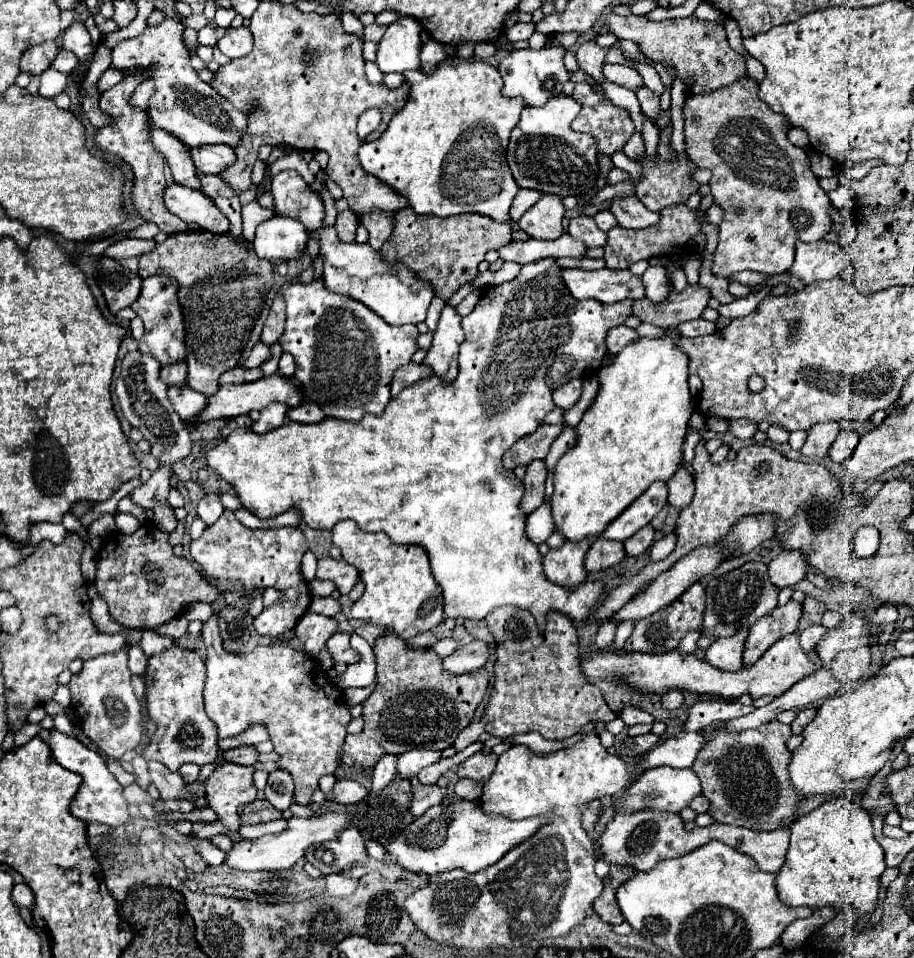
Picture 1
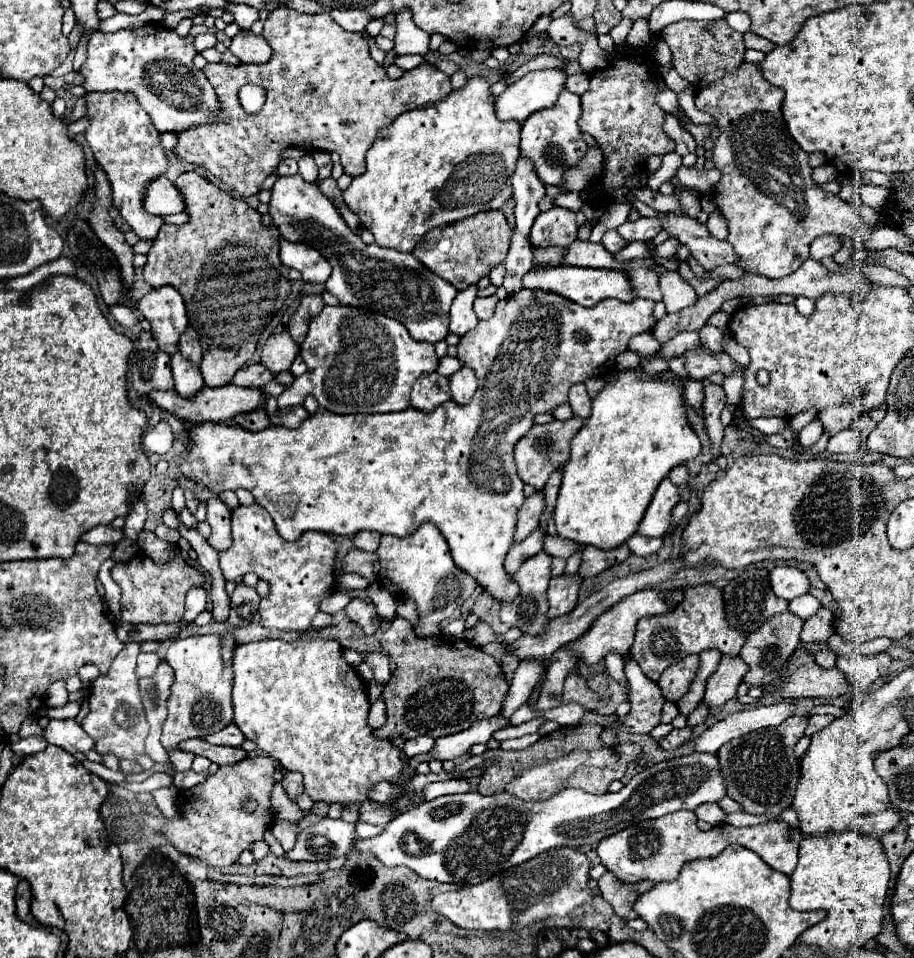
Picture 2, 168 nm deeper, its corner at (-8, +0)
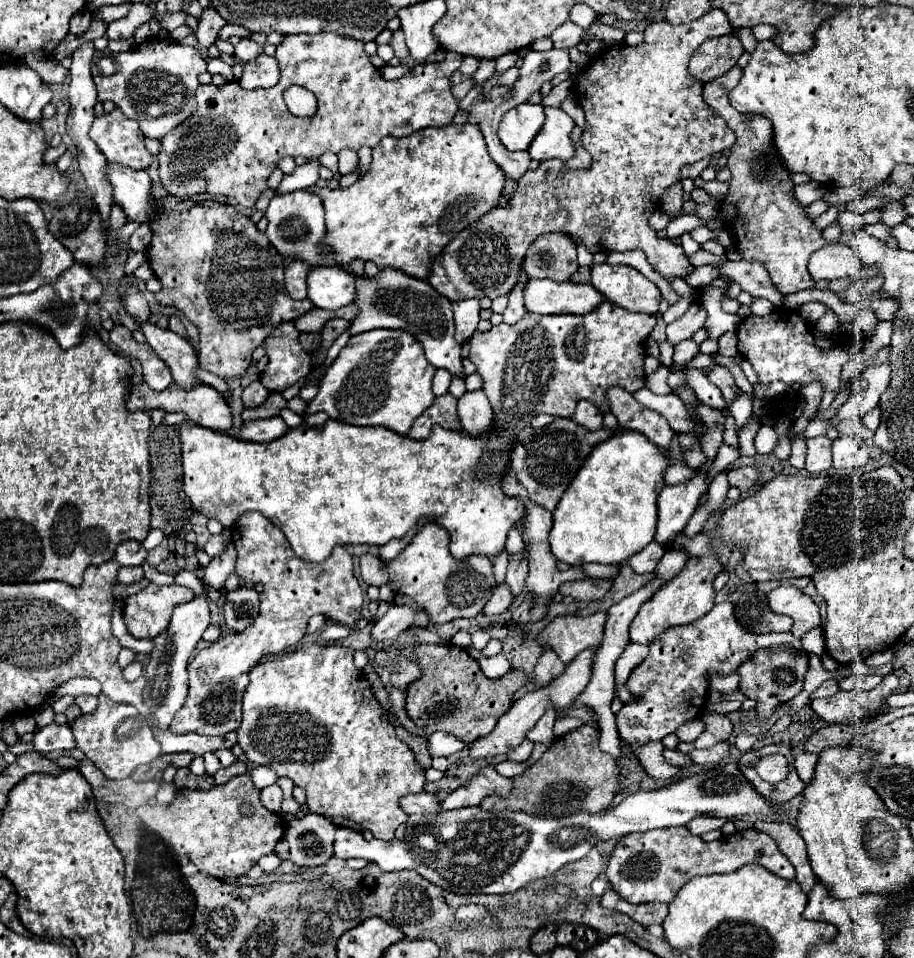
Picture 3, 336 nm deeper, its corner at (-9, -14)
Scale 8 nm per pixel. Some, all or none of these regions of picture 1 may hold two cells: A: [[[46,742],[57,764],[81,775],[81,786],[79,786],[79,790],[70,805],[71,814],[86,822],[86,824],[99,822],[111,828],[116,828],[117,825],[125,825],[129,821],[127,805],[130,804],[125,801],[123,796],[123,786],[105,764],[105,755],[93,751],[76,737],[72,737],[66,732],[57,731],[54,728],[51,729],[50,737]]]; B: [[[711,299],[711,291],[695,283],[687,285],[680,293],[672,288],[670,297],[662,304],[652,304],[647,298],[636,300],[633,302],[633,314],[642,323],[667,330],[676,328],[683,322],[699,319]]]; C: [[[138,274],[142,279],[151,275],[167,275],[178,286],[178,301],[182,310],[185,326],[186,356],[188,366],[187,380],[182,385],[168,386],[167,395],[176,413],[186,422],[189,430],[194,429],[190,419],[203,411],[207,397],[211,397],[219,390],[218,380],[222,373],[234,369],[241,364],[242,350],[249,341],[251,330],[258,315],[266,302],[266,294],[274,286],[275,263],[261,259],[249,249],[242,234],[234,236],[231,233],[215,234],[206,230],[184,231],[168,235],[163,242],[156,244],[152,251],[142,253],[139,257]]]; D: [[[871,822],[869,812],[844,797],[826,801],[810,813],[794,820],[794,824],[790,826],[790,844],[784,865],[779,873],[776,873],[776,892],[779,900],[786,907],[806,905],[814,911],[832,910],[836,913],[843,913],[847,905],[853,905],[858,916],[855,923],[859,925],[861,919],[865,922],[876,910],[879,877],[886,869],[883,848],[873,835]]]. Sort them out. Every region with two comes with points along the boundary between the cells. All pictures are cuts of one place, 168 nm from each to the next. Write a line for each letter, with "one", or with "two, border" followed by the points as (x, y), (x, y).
A: one
B: one
C: two, border (185, 384), (188, 384), (206, 397)
D: one

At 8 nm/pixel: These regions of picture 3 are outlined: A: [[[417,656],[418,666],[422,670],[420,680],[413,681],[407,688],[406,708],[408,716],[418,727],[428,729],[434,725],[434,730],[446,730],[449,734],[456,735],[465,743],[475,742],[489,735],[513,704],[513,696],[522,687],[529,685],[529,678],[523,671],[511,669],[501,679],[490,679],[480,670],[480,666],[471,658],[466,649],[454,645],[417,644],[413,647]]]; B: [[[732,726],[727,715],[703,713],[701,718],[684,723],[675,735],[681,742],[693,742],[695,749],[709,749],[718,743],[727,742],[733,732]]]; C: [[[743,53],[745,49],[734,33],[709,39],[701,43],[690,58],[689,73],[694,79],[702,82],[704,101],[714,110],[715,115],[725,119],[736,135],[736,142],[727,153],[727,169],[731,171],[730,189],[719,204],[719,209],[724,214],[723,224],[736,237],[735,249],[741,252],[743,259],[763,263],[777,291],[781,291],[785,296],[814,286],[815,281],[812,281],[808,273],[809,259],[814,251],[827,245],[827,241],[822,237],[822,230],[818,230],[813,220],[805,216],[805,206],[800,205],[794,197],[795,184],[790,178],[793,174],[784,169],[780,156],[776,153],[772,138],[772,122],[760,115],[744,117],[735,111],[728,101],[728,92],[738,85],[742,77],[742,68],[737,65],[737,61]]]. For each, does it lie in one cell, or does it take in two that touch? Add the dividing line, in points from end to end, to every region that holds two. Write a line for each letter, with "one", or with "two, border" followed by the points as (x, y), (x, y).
A: one
B: two, border (701, 718), (704, 723), (704, 729), (692, 741)
C: two, border (736, 63), (720, 76), (703, 84)

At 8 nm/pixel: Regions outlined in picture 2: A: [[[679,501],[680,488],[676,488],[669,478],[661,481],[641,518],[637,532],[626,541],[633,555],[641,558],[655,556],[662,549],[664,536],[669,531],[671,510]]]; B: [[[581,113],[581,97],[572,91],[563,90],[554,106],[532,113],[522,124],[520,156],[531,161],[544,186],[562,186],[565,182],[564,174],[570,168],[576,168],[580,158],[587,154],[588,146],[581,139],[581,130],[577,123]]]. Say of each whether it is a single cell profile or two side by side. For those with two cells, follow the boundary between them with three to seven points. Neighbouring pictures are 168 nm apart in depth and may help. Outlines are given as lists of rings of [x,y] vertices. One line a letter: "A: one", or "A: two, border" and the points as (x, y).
A: two, border (637, 532), (646, 536), (663, 538)
B: one

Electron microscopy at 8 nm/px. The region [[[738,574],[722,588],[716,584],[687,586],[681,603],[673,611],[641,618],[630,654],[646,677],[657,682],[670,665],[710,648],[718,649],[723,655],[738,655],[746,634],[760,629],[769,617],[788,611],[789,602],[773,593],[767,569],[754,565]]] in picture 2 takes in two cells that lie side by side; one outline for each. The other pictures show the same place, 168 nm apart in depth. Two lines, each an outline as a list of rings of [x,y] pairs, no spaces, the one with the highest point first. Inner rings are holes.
[[[754,565],[740,570],[738,574],[722,587],[725,620],[732,629],[750,634],[760,629],[769,617],[788,611],[789,602],[773,593],[767,569]]]
[[[716,584],[687,586],[681,603],[663,615],[642,617],[636,625],[634,643],[630,654],[637,661],[644,675],[652,681],[659,680],[664,669],[681,658],[699,654],[703,650],[718,649],[723,655],[735,656],[745,642],[746,634],[732,629],[725,620],[722,588]]]

